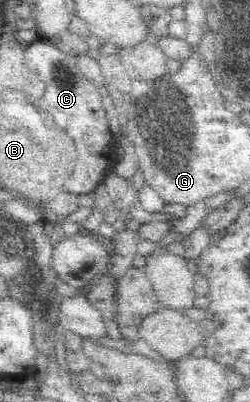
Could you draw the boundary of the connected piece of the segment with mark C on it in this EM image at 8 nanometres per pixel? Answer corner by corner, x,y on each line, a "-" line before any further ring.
38,39
26,45
24,54
26,65
40,77
42,83
46,83
46,93
40,97
38,107
46,111
60,129
64,129
64,133
76,147
76,167
72,169
72,181
62,185
62,191
75,196
88,195
102,181
114,175
114,165
118,163
118,155
116,151
112,151
114,137
106,119
105,107
102,107
103,103
96,91
97,87
78,71
76,62
70,55
62,53
52,43

